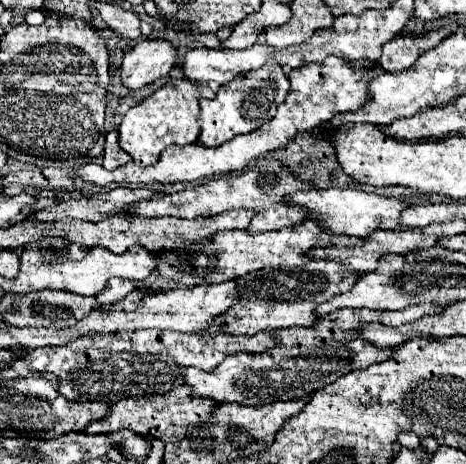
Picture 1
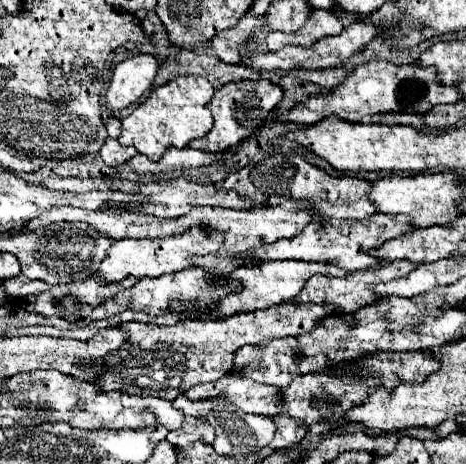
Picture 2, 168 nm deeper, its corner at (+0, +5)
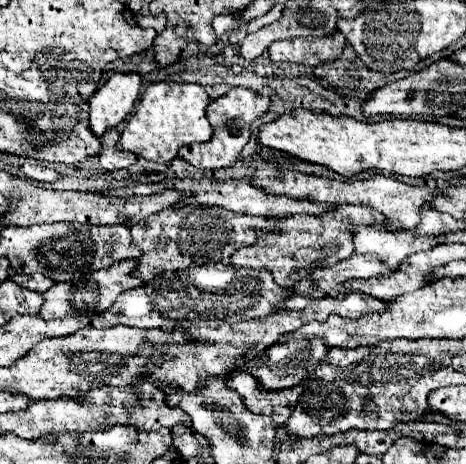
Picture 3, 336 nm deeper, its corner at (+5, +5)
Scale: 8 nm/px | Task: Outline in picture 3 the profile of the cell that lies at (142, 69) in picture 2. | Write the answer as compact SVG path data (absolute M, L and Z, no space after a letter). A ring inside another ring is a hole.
M112 73L112 77L90 97L90 129L102 137L106 129L124 121L140 95L140 73Z

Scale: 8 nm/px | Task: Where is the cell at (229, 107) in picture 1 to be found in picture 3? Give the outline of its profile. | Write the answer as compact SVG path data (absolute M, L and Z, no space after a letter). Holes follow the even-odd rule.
M232 87L228 95L222 95L218 99L212 99L208 109L206 109L206 115L208 115L208 121L214 129L210 141L206 143L192 143L192 145L184 145L180 149L180 157L186 159L190 165L194 167L200 167L200 169L220 169L220 167L230 167L242 147L250 141L250 125L256 117L260 117L262 113L266 113L270 107L270 97L264 97L248 87Z

